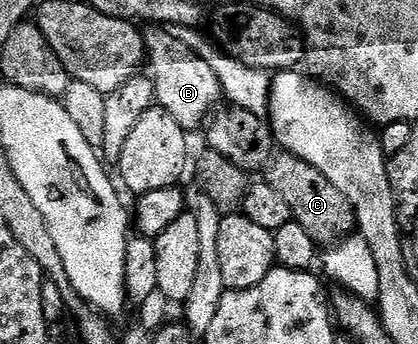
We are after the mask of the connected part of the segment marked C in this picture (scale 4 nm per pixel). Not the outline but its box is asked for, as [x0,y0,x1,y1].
[263,152,356,247]

